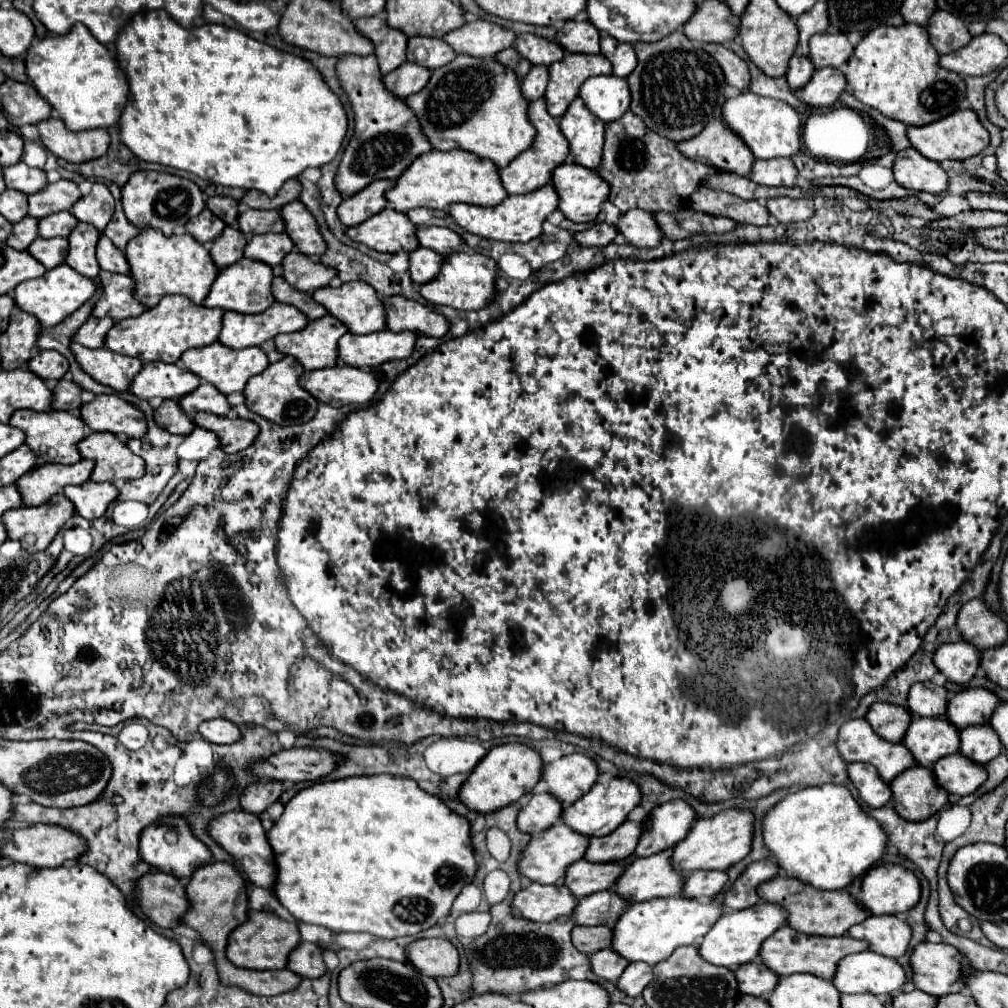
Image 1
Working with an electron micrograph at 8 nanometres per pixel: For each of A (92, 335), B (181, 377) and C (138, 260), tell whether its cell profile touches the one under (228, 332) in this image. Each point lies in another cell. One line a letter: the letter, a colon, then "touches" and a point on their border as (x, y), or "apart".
A: apart
B: apart
C: apart

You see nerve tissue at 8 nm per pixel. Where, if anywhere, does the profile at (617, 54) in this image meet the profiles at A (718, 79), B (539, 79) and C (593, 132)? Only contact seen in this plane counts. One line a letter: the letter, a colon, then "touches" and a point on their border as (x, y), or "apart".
A: touches (636, 60)
B: apart
C: apart

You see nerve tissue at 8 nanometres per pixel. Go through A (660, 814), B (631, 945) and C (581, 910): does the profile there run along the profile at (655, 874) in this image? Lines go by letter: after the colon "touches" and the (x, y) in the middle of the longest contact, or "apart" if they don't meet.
A: touches (654, 853)
B: touches (654, 898)
C: touches (620, 896)

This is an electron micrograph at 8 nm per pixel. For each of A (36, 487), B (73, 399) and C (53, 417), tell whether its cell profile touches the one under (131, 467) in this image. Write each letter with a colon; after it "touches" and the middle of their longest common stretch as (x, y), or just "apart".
A: touches (93, 465)
B: apart
C: touches (77, 447)

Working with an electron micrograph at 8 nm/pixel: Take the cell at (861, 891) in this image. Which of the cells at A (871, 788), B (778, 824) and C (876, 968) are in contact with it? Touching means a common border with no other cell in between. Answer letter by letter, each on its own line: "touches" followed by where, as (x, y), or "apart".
A: apart
B: touches (863, 872)
C: apart

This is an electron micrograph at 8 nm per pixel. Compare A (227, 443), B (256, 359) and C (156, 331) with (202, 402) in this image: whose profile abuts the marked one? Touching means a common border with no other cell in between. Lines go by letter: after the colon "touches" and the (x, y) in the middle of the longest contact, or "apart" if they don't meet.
A: touches (209, 413)
B: touches (214, 386)
C: apart

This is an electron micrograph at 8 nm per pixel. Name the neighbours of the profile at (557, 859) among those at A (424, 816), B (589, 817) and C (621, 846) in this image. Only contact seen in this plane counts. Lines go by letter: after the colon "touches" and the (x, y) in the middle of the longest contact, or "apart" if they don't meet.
A: apart
B: touches (572, 829)
C: touches (586, 847)

